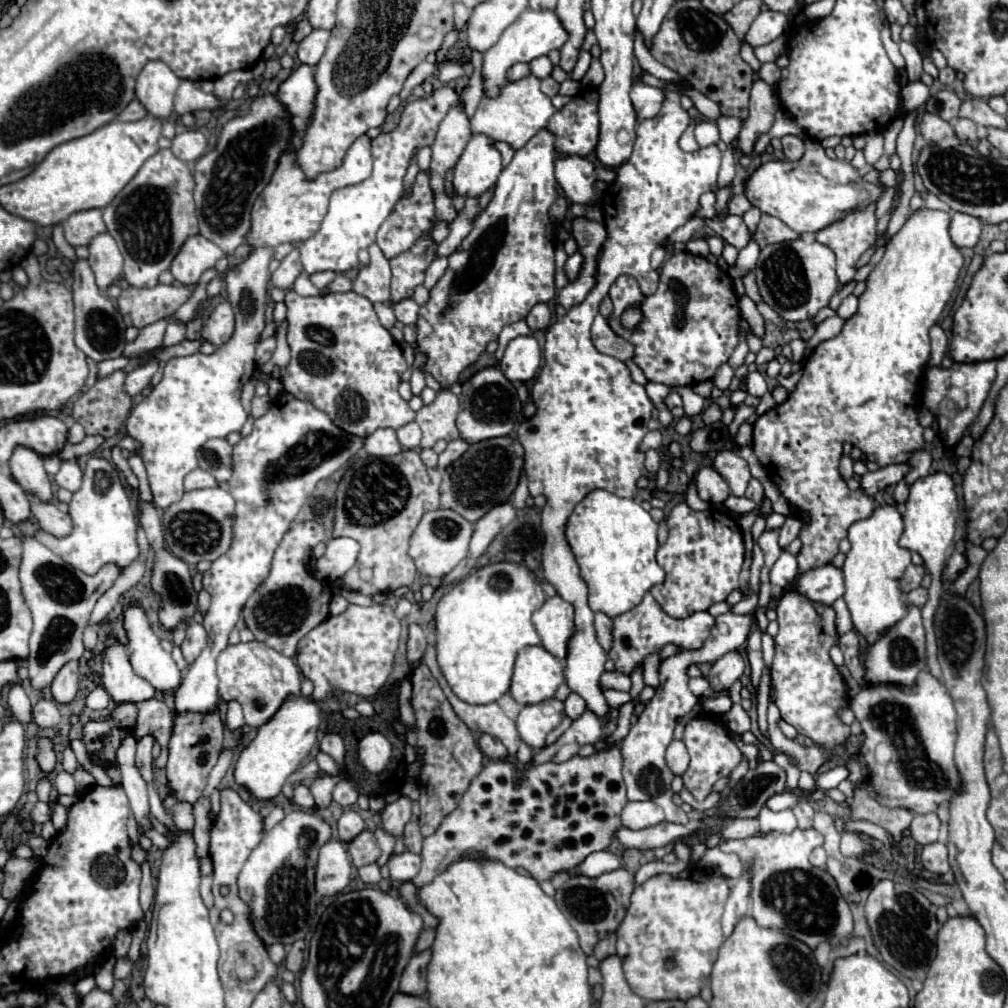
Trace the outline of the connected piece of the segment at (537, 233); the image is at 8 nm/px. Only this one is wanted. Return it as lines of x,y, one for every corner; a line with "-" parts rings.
542,128
528,140
524,148
514,152
512,162
498,176
490,204
480,212
480,216
476,216
470,234
464,238
458,250
448,256
444,276
430,290
428,302
420,306
416,322
416,352
426,356
422,372
432,374
440,382
442,390
448,390
458,382
460,372
478,360
488,342
498,340
498,334
506,324
526,318
526,314
538,302
550,302
556,294
552,222
548,216
550,206
558,198
554,154
554,134
548,128

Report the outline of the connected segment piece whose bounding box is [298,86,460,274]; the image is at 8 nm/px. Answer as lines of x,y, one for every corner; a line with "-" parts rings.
448,86
438,88
426,98
408,102
404,106
398,128
392,132
382,132
380,136
372,140
372,156
374,156
372,176
360,184
346,186
332,192
330,206
322,220
320,230
314,234
314,238
308,238
298,244
300,260
308,274
324,272
324,270
346,272
358,266
358,252
374,244
380,224
386,220
394,204
404,194
402,182
404,182
404,174
406,174
412,152
422,146
430,146
434,142
438,124
442,122
446,112
458,102
460,102
460,96
452,88

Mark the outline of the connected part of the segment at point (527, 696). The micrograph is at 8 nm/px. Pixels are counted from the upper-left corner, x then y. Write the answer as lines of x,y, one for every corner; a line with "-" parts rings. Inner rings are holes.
528,646
518,652
510,694
526,706
550,700
564,682
562,662
542,646

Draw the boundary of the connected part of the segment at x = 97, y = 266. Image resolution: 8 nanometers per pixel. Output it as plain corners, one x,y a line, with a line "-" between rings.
108,232
98,234
90,242
90,256
88,262
96,276
96,286
106,292
110,284
114,284
122,274
122,256
116,246
116,240

